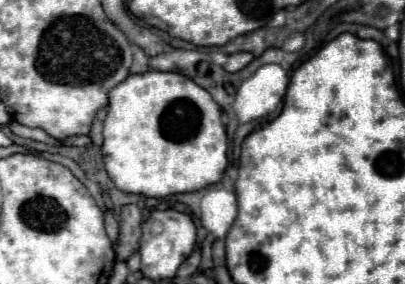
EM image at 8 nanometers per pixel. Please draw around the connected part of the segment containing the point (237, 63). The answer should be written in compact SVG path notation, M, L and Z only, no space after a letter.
M232 53L232 55L228 57L228 63L224 65L224 69L230 71L230 73L236 73L236 71L240 71L242 67L246 67L252 59L254 59L252 53Z

